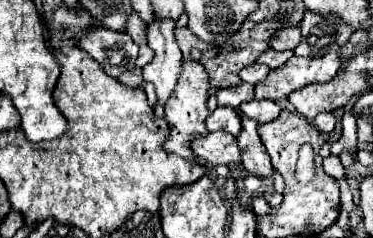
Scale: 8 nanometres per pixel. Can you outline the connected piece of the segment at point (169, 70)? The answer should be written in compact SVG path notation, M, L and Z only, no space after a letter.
M154 16L152 24L146 28L148 46L154 50L154 60L142 68L144 80L152 82L156 86L158 106L154 108L156 116L164 116L164 104L170 98L178 74L180 74L180 62L182 52L174 40L174 28L176 20L160 20Z

